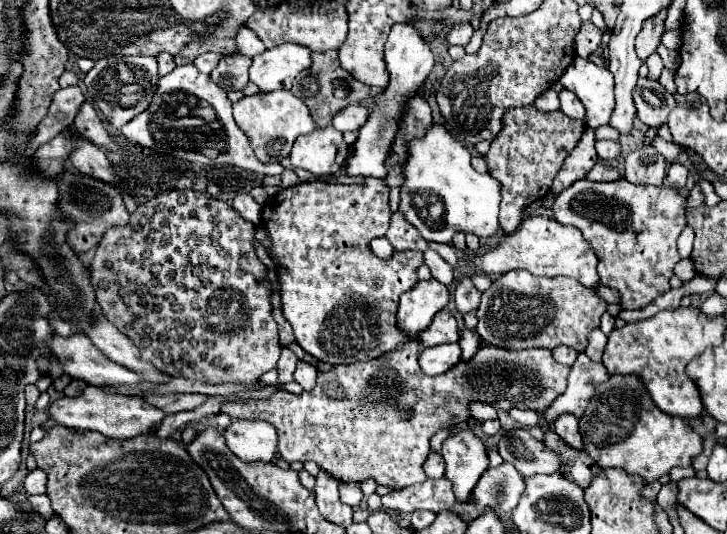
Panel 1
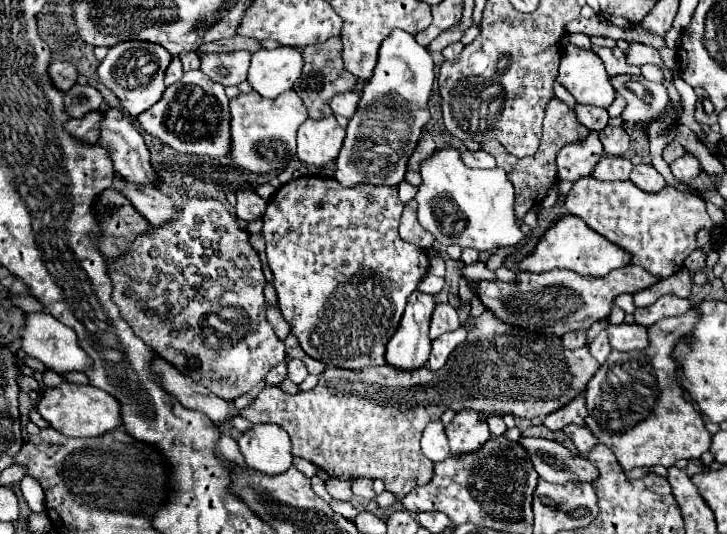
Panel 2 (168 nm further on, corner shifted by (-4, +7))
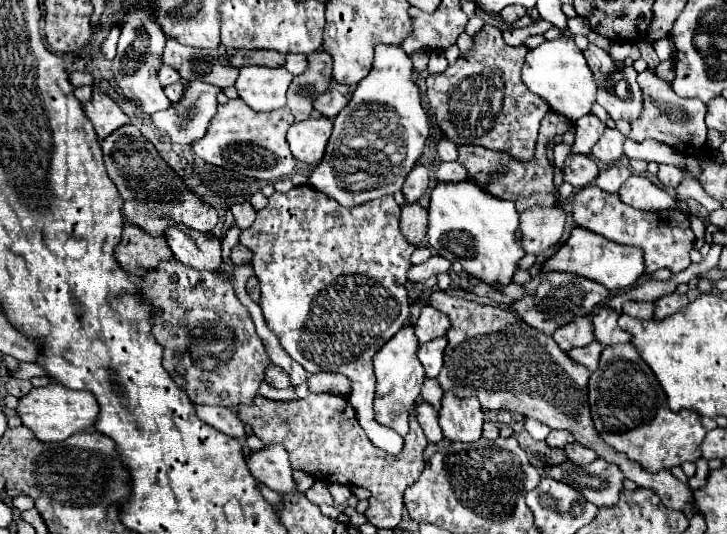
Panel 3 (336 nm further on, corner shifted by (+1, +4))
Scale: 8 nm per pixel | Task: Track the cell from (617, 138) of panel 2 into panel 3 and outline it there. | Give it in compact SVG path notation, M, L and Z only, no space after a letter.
M606 129L604 135L598 139L598 143L592 147L592 155L604 165L612 165L624 153L622 143L624 143L624 135L618 129Z

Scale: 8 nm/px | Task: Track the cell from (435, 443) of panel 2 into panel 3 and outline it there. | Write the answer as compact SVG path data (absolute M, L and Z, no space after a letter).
M422 401L416 407L416 411L418 411L418 423L420 423L420 427L422 427L428 443L438 443L442 439L442 429L438 425L438 413L426 401Z

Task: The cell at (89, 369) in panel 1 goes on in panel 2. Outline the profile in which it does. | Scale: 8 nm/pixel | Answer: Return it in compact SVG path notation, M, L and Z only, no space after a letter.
M47 312L27 314L27 324L25 324L25 330L23 330L23 336L21 336L21 350L25 354L37 358L47 368L51 368L59 374L61 372L71 372L71 370L85 370L85 368L91 366L91 358L79 348L75 332L69 326L55 320Z

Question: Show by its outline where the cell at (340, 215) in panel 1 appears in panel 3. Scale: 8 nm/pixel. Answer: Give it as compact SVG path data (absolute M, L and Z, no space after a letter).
M302 185L290 189L288 193L274 193L268 199L268 205L258 211L252 227L244 229L240 235L240 243L254 251L252 265L254 275L260 279L260 307L268 327L276 333L288 355L308 373L342 373L352 381L352 405L356 407L362 429L376 447L392 455L402 451L404 439L386 425L380 425L374 417L372 401L376 377L372 371L372 357L410 317L410 303L404 283L408 281L408 269L412 267L410 255L414 245L400 235L398 215L400 205L394 201L394 197L342 207L310 185Z

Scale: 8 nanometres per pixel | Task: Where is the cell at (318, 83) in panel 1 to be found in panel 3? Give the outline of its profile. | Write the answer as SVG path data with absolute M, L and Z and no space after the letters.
M318 49L310 55L308 69L300 75L296 75L288 89L288 107L296 121L304 121L314 111L314 101L320 93L326 93L332 77L332 57L324 49Z

